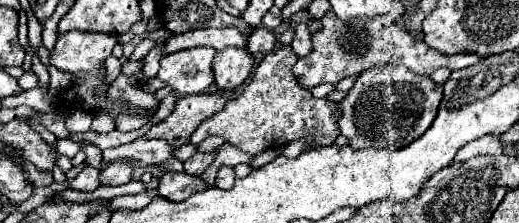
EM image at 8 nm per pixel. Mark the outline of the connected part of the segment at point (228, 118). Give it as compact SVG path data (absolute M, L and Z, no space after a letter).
M278 46L276 50L268 52L262 62L256 66L252 80L244 88L242 96L232 98L226 102L222 112L212 114L206 118L190 136L192 144L200 144L206 136L220 134L226 138L228 144L256 156L270 148L286 146L298 138L310 136L314 138L312 146L330 146L338 138L340 130L336 126L336 118L340 114L336 102L318 100L306 88L302 88L294 74L292 66L296 64L298 54L290 46Z

